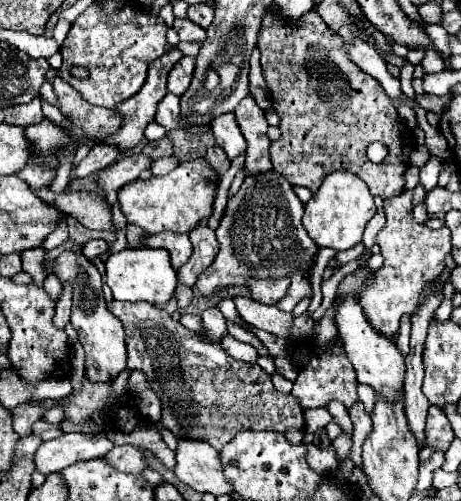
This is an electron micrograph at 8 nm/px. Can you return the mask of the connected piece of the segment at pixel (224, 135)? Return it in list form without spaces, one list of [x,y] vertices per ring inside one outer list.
[[[232,113],[218,115],[212,121],[212,133],[216,137],[216,145],[224,149],[228,159],[234,159],[246,151],[246,139],[242,137]]]

